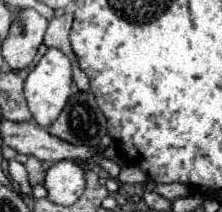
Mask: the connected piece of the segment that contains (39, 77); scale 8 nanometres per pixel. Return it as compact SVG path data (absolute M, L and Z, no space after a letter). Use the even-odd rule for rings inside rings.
M48 49L44 57L38 61L38 65L28 73L24 81L24 97L28 101L32 119L40 127L48 127L50 123L56 121L58 113L64 109L68 97L70 97L70 87L72 87L72 67L70 59L60 51L60 49Z

